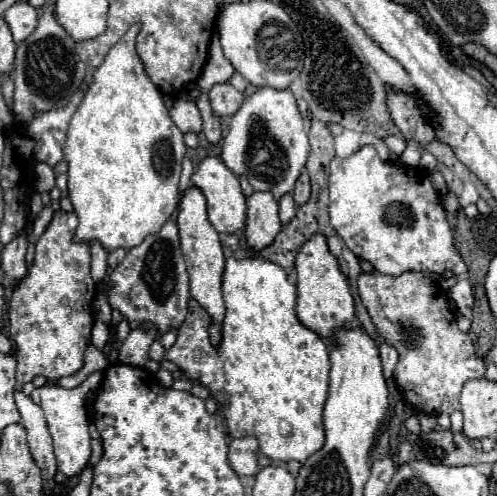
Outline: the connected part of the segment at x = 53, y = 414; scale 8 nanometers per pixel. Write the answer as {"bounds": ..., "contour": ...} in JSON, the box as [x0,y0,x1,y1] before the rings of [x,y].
{"bounds":[31,372,103,478],"contour":[[[93,372],[91,376],[87,376],[87,380],[73,390],[65,390],[61,386],[41,386],[35,388],[31,394],[31,400],[43,408],[45,418],[47,418],[47,428],[49,434],[53,438],[53,448],[55,448],[55,458],[57,458],[57,468],[59,472],[63,472],[67,478],[79,476],[83,472],[83,468],[89,464],[91,458],[91,438],[89,438],[89,422],[87,422],[87,414],[85,414],[85,398],[87,392],[95,390],[101,384],[103,374],[101,372]]]}

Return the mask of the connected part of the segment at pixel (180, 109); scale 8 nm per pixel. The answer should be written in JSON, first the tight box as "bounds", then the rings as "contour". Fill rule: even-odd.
{"bounds":[169,102,201,134],"contour":[[[173,102],[169,116],[183,134],[185,132],[193,132],[193,134],[201,132],[201,114],[193,102]]]}

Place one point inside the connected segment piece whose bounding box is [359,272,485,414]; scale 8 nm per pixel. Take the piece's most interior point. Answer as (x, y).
(435, 358)

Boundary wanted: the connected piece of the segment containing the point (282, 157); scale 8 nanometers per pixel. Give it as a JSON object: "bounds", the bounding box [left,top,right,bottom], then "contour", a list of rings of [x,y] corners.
{"bounds":[221,88,309,202],"contour":[[[259,88],[253,96],[245,98],[241,108],[229,118],[229,132],[223,138],[221,158],[235,176],[245,176],[255,192],[269,190],[273,194],[273,198],[279,202],[285,194],[293,192],[295,182],[307,162],[307,154],[309,154],[309,142],[307,142],[307,134],[303,130],[303,116],[299,114],[299,110],[295,106],[295,98],[293,98],[291,90]]]}

